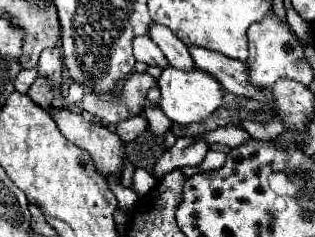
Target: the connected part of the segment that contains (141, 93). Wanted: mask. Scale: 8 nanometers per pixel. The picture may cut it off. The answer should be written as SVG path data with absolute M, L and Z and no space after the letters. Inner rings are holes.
M131 73L123 87L113 95L91 95L87 93L79 103L67 103L63 101L61 109L77 111L77 115L91 113L105 123L119 123L123 119L129 119L133 115L139 115L143 111L143 101L147 97L149 87L153 87L157 81L149 73Z

